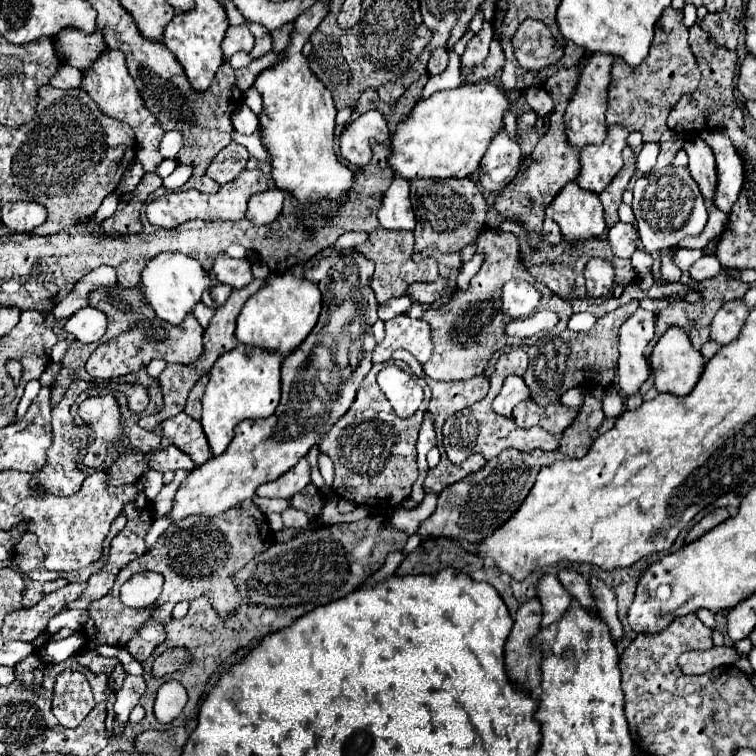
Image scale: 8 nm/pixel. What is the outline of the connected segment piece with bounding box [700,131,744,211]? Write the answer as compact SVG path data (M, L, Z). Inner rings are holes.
M702 131L700 137L714 149L718 167L718 187L714 203L722 211L730 211L740 197L744 185L744 159L732 145L732 139L722 131Z

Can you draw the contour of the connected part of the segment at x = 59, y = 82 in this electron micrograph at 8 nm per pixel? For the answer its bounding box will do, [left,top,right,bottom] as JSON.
[50,65,82,89]

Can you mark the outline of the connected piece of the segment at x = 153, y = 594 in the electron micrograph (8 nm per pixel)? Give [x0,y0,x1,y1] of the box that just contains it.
[120,571,164,607]

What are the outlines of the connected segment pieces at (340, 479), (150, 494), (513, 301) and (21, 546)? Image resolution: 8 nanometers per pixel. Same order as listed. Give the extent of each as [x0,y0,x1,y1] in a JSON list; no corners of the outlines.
[[320,365,422,509],[144,471,162,501],[502,279,540,319],[14,533,60,581]]

